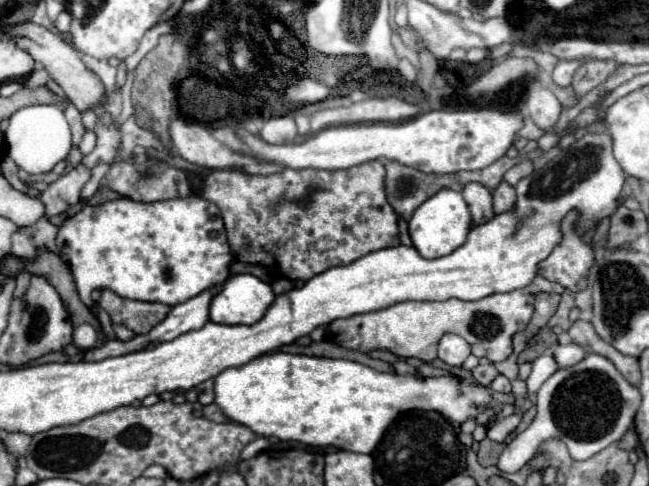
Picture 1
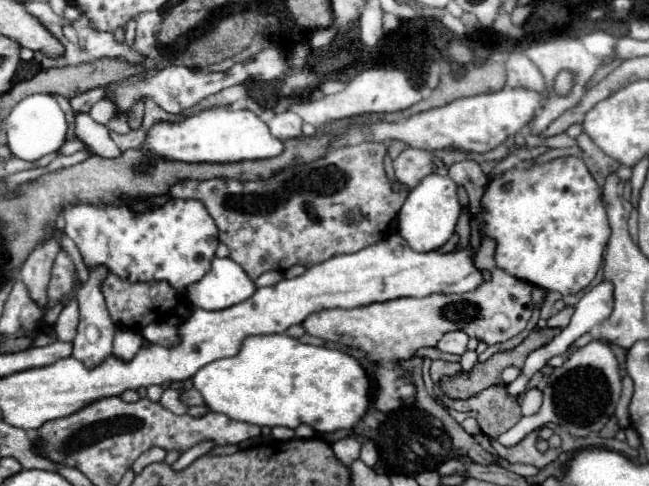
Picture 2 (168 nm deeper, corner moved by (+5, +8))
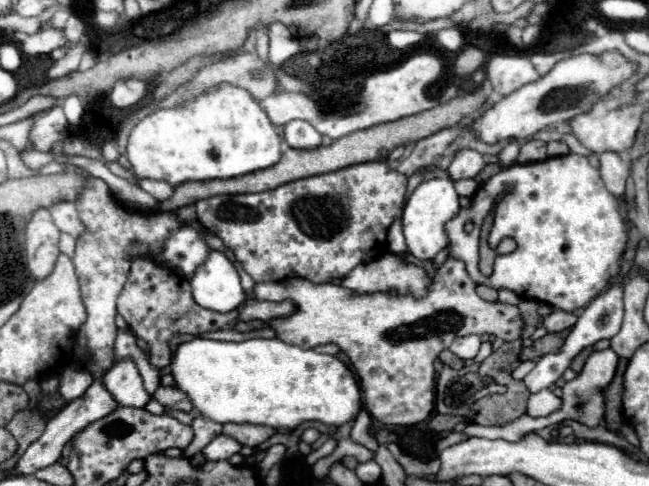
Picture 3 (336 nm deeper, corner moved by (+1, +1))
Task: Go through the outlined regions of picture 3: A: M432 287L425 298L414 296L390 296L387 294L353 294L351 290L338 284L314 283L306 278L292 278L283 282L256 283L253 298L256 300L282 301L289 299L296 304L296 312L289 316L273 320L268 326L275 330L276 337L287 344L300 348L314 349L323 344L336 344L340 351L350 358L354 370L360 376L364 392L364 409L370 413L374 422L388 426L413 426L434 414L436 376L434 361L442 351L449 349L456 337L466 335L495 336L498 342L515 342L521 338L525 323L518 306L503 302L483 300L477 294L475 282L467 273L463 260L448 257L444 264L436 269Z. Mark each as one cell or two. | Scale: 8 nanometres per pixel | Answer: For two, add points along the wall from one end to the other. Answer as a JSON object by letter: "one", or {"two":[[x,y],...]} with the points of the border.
{"A":"one"}

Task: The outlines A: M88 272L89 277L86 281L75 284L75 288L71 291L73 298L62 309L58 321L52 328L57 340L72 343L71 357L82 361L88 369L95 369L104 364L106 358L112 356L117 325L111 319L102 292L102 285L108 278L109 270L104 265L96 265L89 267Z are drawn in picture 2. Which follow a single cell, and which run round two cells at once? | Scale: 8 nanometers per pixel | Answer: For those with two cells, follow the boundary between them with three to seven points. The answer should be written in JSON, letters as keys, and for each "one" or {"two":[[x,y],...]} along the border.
{"A":{"two":[[73,298],[77,302],[78,322],[73,339],[70,341]]}}

